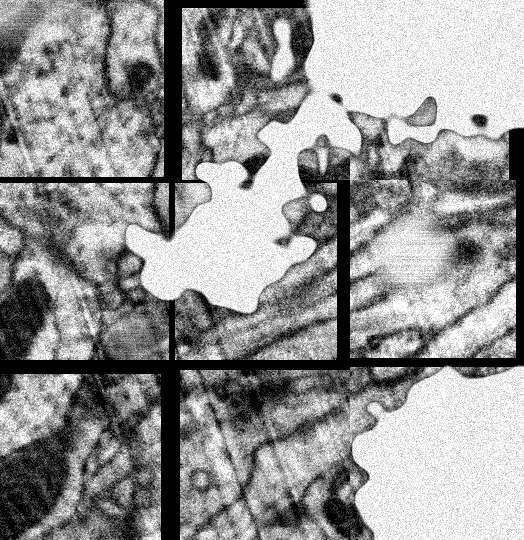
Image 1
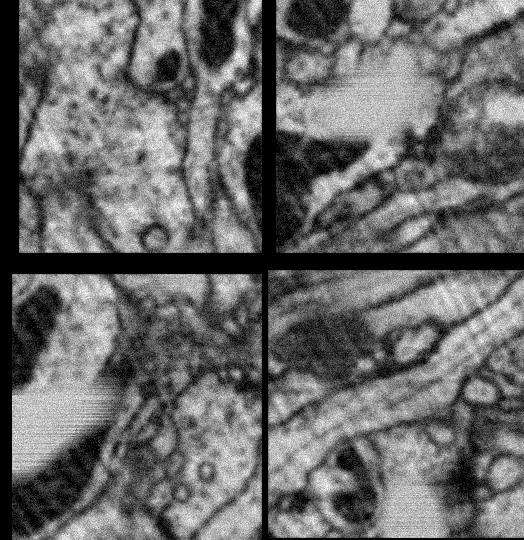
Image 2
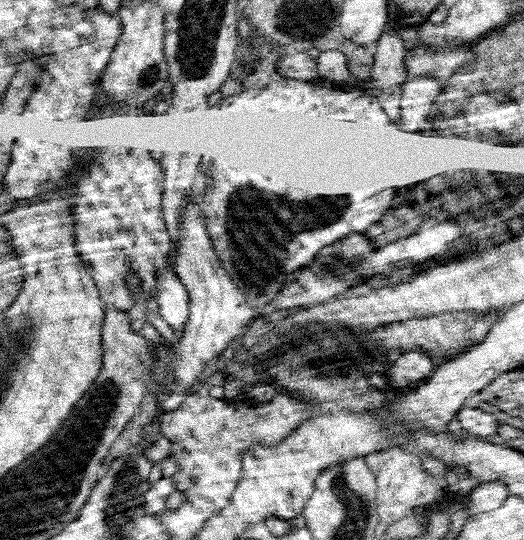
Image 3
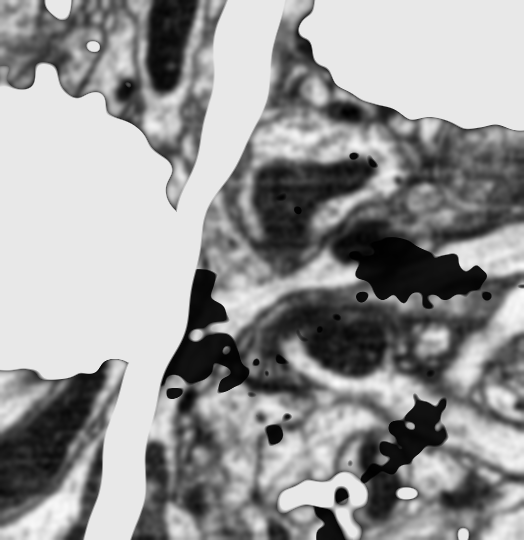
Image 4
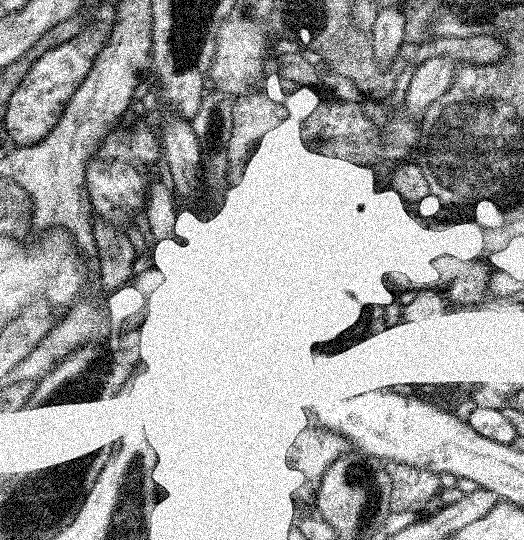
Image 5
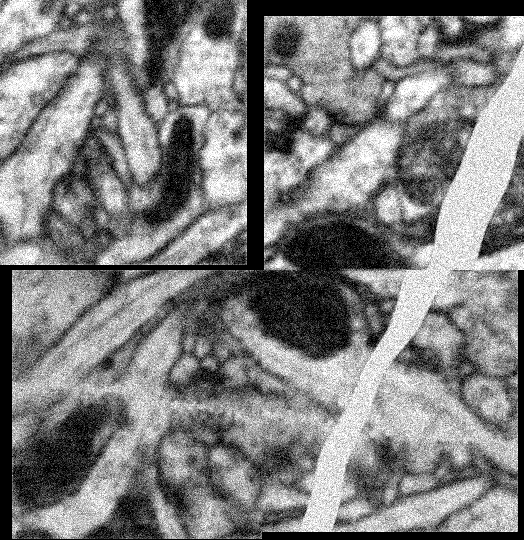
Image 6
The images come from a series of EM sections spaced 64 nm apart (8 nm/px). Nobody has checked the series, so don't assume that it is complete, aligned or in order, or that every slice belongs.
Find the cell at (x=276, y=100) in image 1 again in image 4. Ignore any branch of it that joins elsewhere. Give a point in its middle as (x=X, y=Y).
(x=314, y=91)

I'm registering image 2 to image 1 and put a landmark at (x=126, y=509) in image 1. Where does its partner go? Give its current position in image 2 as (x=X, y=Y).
(x=151, y=499)

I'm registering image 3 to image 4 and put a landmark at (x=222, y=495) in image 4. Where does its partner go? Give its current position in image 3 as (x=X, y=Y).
(x=199, y=499)

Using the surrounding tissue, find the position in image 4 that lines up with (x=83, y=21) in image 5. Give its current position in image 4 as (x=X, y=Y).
(x=77, y=46)

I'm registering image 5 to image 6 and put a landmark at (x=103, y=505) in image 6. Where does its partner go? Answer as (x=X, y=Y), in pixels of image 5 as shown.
(x=96, y=532)

